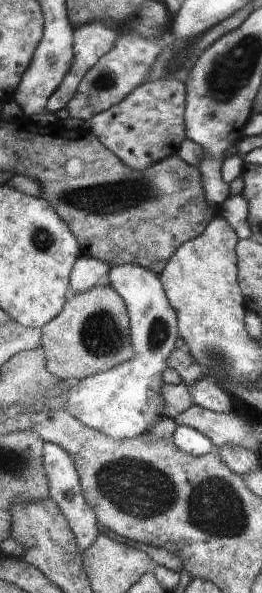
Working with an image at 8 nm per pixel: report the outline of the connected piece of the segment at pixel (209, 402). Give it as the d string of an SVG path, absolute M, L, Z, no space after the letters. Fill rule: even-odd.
M197 378L190 384L185 384L193 399L199 407L216 412L229 414L232 411L231 401L225 389L221 389L215 382L205 378Z

